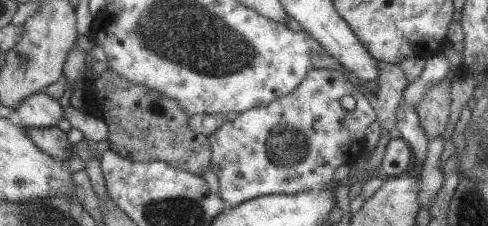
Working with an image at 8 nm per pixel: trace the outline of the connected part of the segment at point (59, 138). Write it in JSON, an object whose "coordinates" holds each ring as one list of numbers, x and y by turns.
{"coordinates":[[24,126,23,129,26,131,26,135,30,137,30,141,34,141,34,145,38,145,38,149,42,149,42,153,60,161,74,156,71,151,72,144,68,141,66,132,61,131,58,127,35,128]]}

